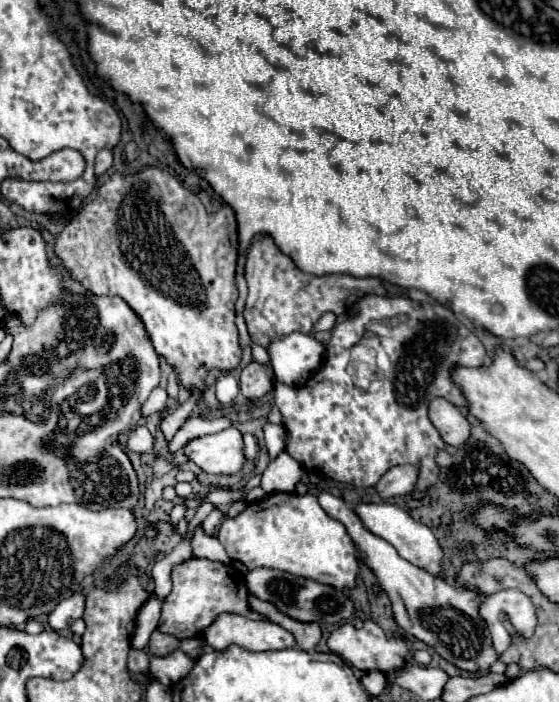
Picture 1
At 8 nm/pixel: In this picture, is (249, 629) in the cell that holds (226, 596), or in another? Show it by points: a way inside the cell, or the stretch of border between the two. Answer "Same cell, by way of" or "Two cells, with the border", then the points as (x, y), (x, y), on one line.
Two cells, with the border (201, 636), (213, 624), (215, 618), (222, 616), (224, 613), (238, 614), (239, 616), (256, 621), (264, 619)

